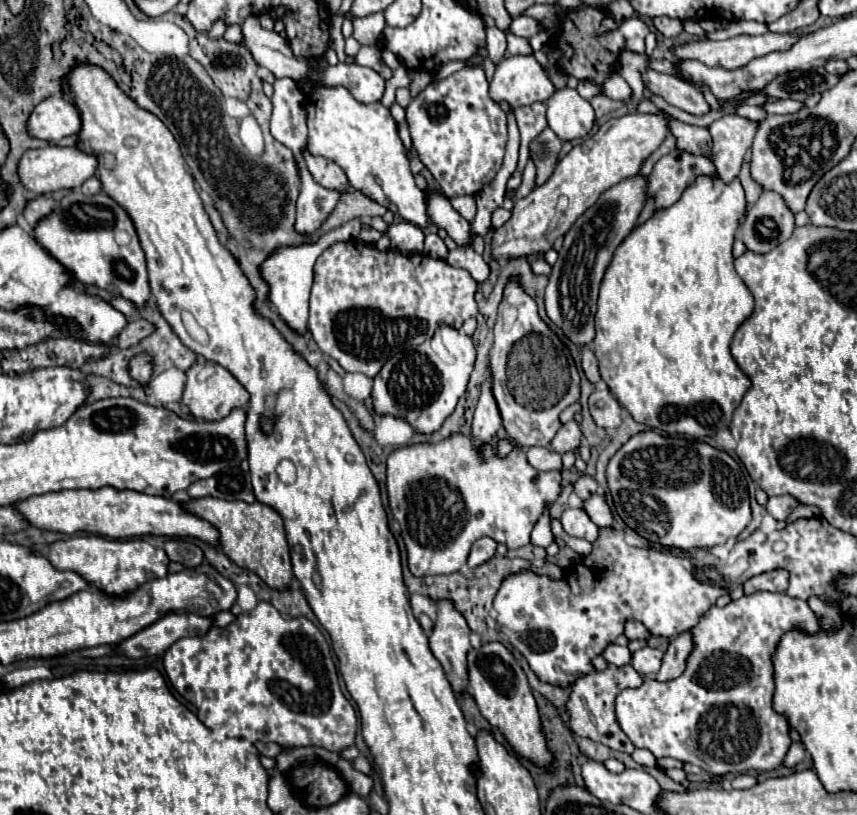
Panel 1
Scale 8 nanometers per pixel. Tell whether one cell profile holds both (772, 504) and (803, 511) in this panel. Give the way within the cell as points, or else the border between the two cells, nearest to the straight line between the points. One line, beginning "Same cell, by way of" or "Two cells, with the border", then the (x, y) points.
Two cells, with the border (786, 521), (788, 519), (788, 516), (792, 514), (792, 512), (796, 510), (798, 506), (800, 506), (800, 504)

